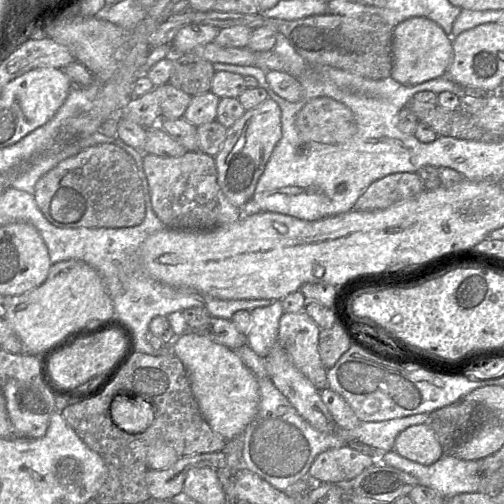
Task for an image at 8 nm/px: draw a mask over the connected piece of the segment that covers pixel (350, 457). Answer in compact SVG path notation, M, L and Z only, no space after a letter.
M348 446L329 449L315 458L308 476L324 483L346 485L375 463L377 456L362 454Z

